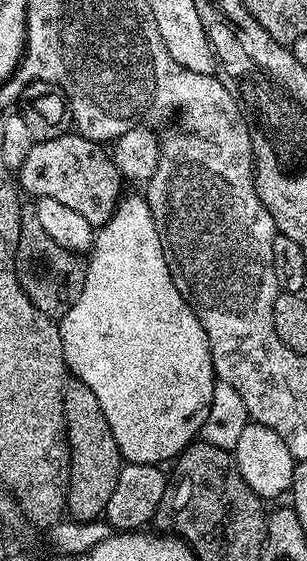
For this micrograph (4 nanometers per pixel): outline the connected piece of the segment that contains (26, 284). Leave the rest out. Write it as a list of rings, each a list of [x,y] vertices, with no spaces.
[[[28,210],[20,217],[20,242],[16,245],[16,277],[30,302],[47,316],[65,316],[78,302],[86,282],[86,264],[77,253],[49,242],[46,230],[38,222],[35,211]]]

